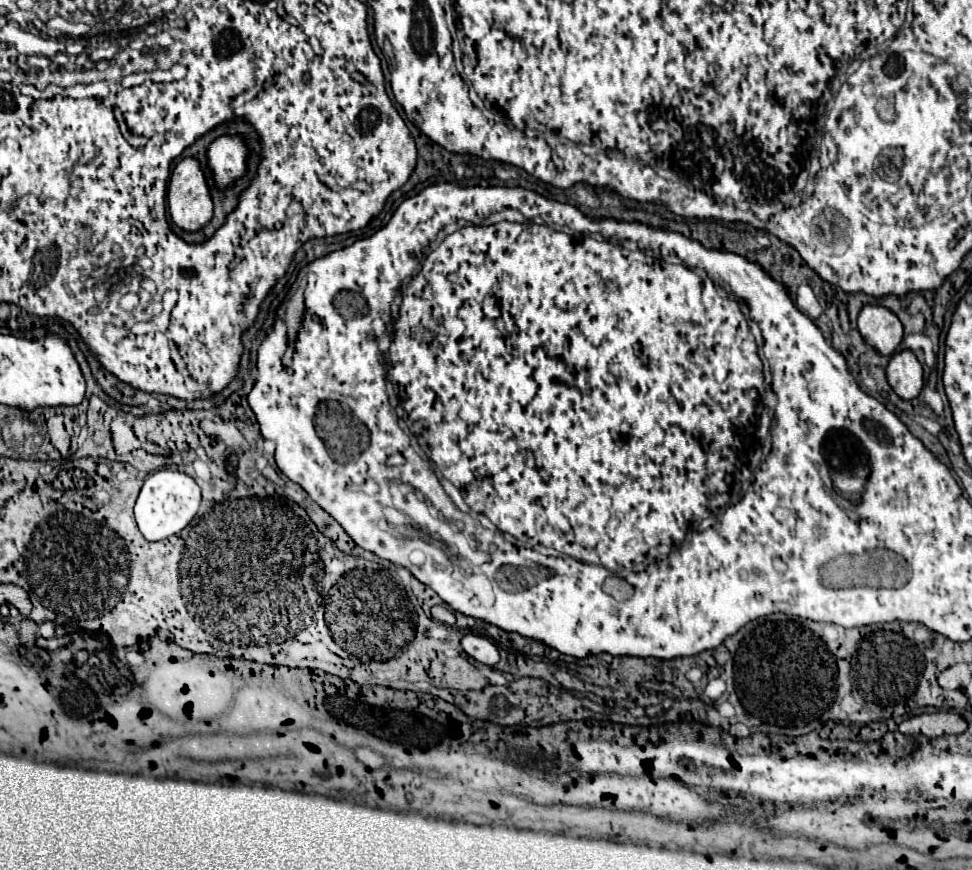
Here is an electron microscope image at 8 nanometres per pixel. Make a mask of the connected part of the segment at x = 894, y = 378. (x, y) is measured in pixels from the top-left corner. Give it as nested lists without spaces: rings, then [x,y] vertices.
[[[903,350],[891,356],[887,366],[887,382],[903,400],[913,400],[923,388],[923,368],[913,352]]]

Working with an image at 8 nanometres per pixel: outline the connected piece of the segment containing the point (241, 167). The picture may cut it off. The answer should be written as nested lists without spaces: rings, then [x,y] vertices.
[[[225,134],[207,146],[207,166],[219,190],[231,188],[247,170],[251,150],[241,134]]]

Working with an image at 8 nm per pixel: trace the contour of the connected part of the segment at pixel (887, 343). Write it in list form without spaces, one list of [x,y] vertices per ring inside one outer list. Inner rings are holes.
[[[863,306],[857,326],[863,340],[883,356],[891,356],[903,338],[903,324],[883,306]]]

